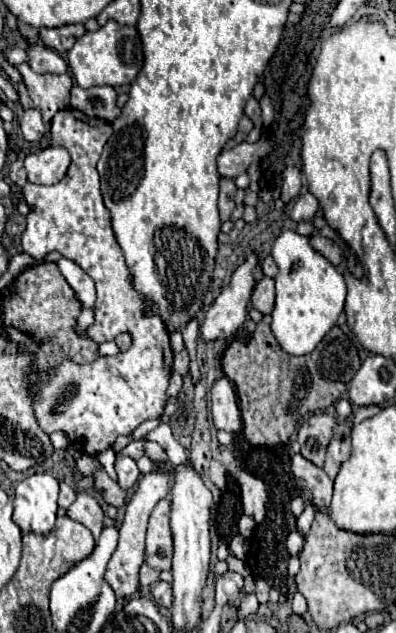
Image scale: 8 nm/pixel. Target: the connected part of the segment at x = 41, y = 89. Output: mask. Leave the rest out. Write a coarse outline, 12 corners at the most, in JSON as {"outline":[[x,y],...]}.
{"outline":[[16,66],[29,97],[49,123],[69,109],[73,79],[69,73],[33,73]]}

